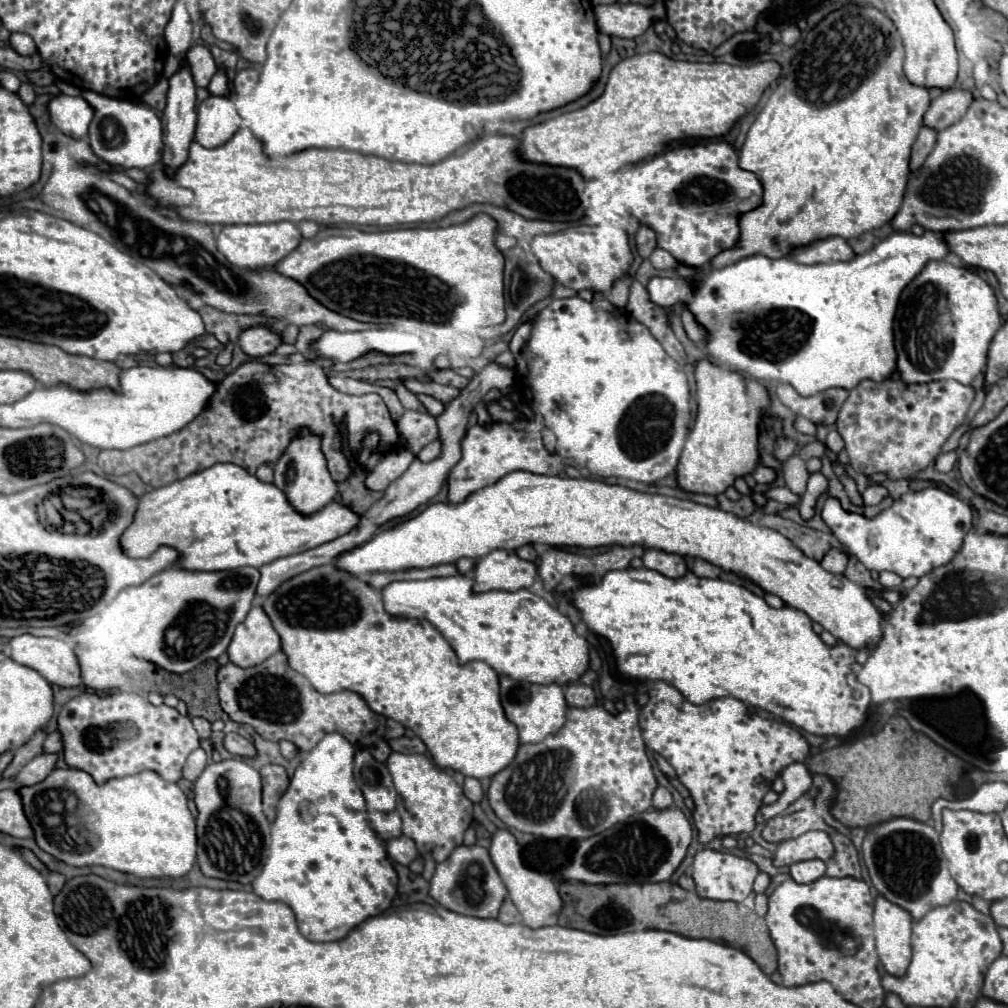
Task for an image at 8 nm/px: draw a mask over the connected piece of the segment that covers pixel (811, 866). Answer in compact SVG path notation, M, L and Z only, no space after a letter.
M810 859L810 861L800 861L790 867L790 875L796 883L812 883L820 879L826 871L826 863L820 859Z

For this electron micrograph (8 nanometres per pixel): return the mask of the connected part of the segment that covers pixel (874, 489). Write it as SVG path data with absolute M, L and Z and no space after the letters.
M868 485L862 493L862 499L864 499L864 505L878 505L886 495L888 491L882 485Z

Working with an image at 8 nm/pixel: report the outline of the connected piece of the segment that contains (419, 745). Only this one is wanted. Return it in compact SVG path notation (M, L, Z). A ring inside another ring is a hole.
M398 737L388 741L388 745L398 753L426 753L426 745L418 737Z

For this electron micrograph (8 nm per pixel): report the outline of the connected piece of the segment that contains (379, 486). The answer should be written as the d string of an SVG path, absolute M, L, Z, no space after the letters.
M396 449L394 453L390 453L388 457L384 457L374 471L370 473L370 477L366 477L366 487L374 489L374 491L384 491L394 479L398 479L414 461L414 453L408 449Z

